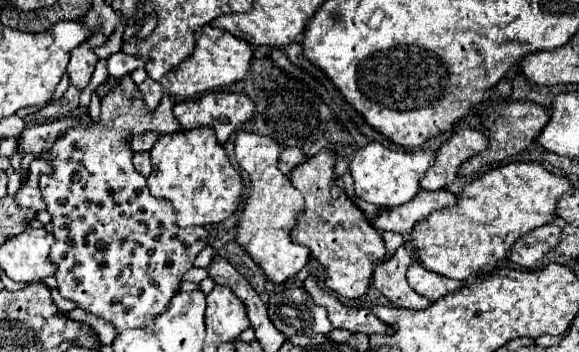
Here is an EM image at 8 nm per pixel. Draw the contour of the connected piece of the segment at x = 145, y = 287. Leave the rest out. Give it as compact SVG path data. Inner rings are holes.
M123 77L119 81L119 87L115 91L111 91L109 95L105 95L101 99L101 119L99 121L91 121L89 117L81 117L81 123L85 123L85 127L79 127L79 129L69 129L63 137L59 137L55 141L55 145L51 147L49 153L41 153L41 159L47 159L47 163L55 169L55 175L41 175L39 177L39 189L43 193L43 199L47 203L47 211L53 215L53 223L51 223L51 229L53 229L53 235L55 235L55 245L51 249L51 259L53 263L57 265L57 283L59 283L59 293L65 297L65 299L71 299L77 303L77 307L85 309L87 313L93 313L105 321L111 321L117 331L123 331L123 329L133 329L133 327L143 327L149 319L153 319L155 315L159 315L167 303L171 301L171 297L179 291L179 279L181 275L193 267L193 261L195 257L199 255L199 251L203 251L207 247L207 229L205 227L191 227L191 229L181 229L175 225L175 209L171 207L169 201L165 199L155 199L149 195L149 189L147 189L147 183L145 183L145 177L139 175L131 163L131 157L133 157L133 151L129 147L129 137L133 135L141 135L145 131L155 131L159 135L165 135L165 133L177 133L181 131L181 125L175 121L173 117L173 99L165 95L162 97L159 103L159 107L155 111L149 111L145 105L143 105L143 99L141 99L141 93L137 89L137 85L131 81L131 77Z

